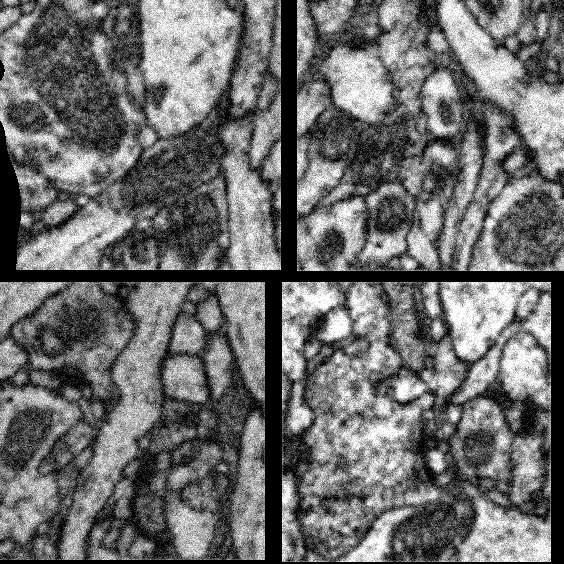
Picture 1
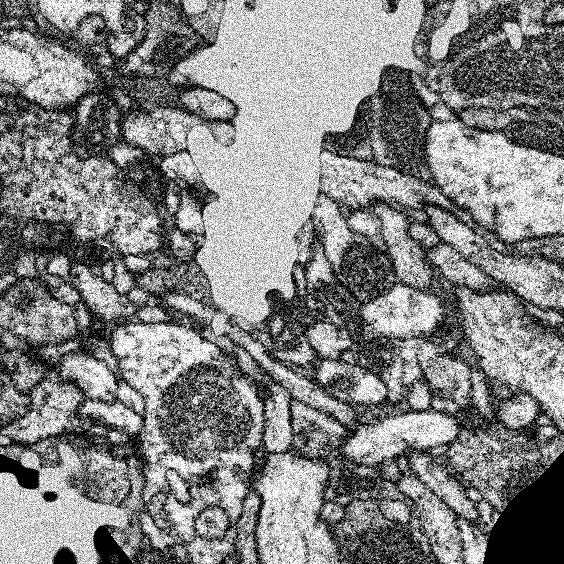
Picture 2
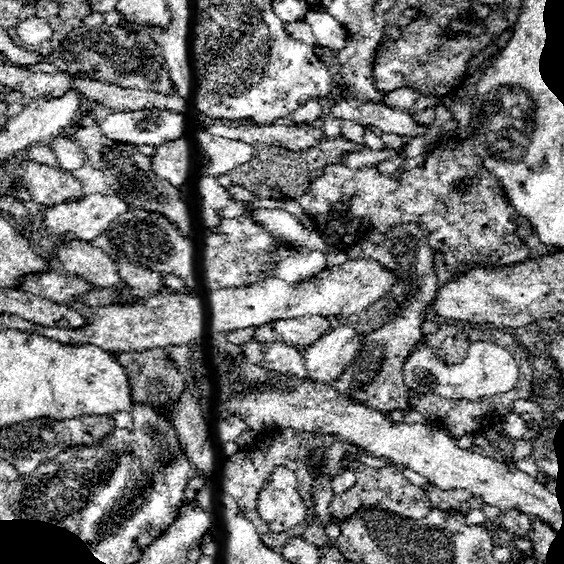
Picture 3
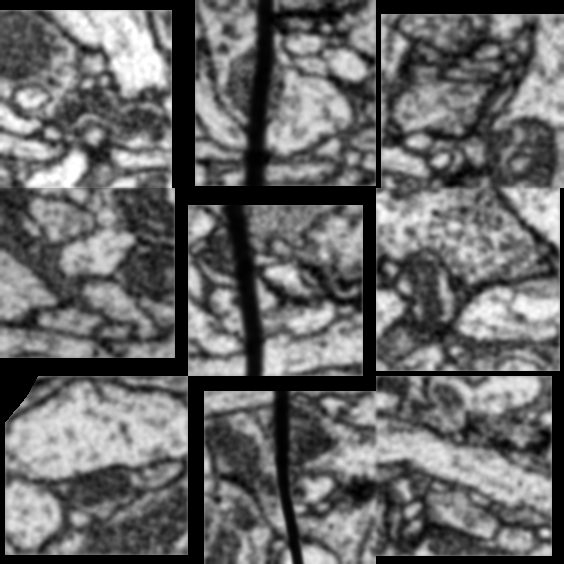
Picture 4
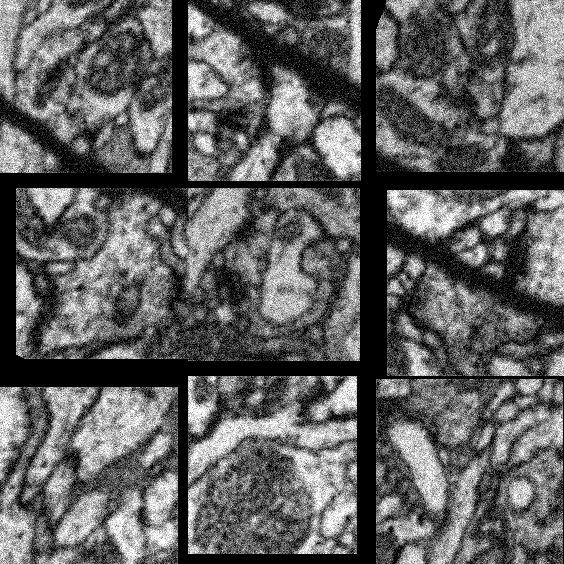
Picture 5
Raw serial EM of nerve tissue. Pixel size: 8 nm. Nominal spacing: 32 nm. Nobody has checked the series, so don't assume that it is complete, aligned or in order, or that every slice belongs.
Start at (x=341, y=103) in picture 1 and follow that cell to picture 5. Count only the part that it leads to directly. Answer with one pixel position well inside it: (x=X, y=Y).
(x=128, y=537)

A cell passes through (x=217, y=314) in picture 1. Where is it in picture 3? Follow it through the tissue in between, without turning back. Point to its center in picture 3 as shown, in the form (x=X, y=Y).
(x=266, y=335)

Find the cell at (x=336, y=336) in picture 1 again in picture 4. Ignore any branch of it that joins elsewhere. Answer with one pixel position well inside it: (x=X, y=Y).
(x=287, y=279)

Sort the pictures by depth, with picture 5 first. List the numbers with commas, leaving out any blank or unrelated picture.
5, 3, 4, 2, 1

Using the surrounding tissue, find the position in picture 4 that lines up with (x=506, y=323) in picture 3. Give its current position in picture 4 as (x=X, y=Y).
(x=533, y=339)

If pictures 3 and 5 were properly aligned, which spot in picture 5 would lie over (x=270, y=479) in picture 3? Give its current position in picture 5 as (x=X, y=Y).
(x=220, y=75)

